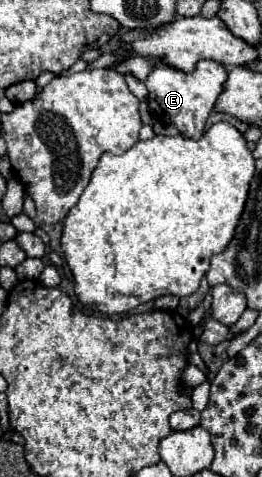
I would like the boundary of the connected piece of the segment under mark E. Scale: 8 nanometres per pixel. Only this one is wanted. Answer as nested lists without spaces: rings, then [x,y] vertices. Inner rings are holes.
[[[200,60],[196,64],[194,72],[190,72],[190,74],[184,74],[170,66],[158,64],[152,68],[148,78],[144,80],[144,84],[148,88],[146,100],[148,100],[150,110],[156,120],[178,128],[188,138],[200,138],[204,132],[206,118],[212,114],[214,102],[216,102],[218,94],[222,92],[224,80],[226,80],[226,70],[222,64],[218,64],[214,60]]]

